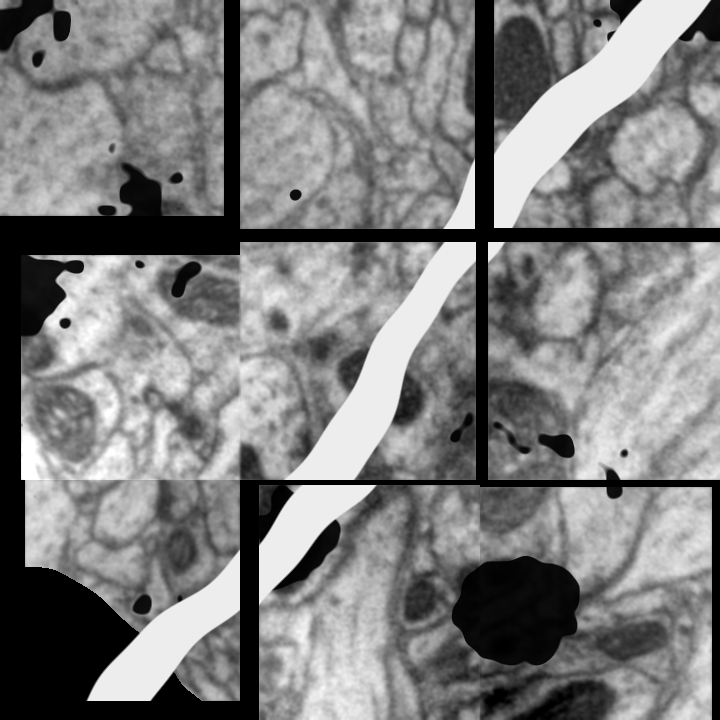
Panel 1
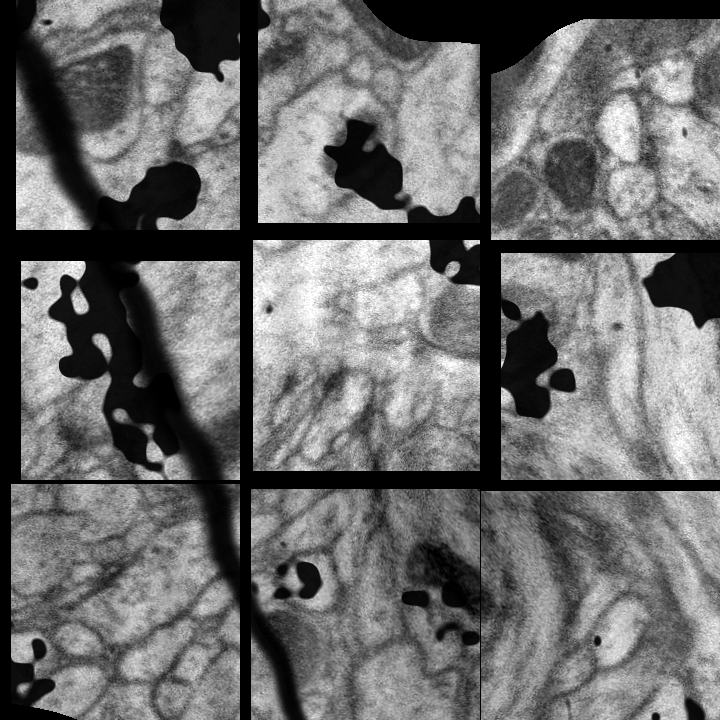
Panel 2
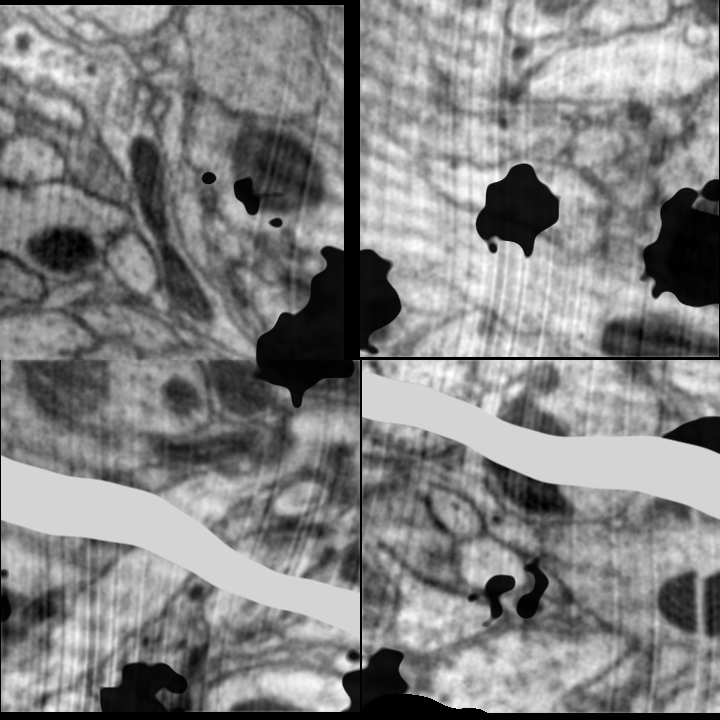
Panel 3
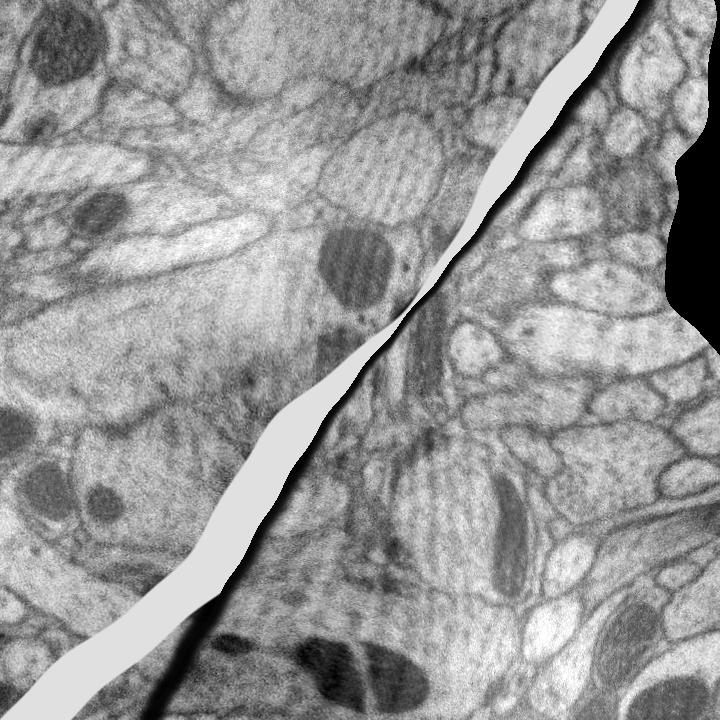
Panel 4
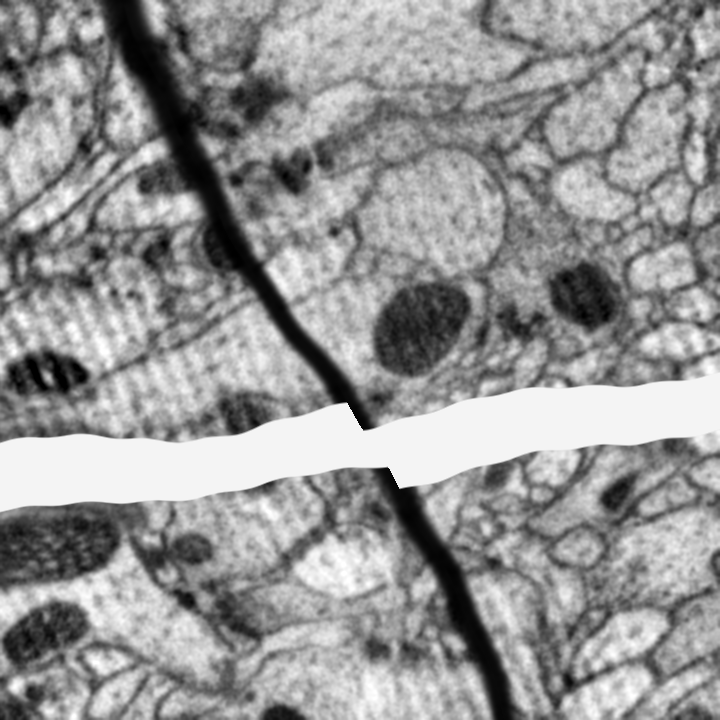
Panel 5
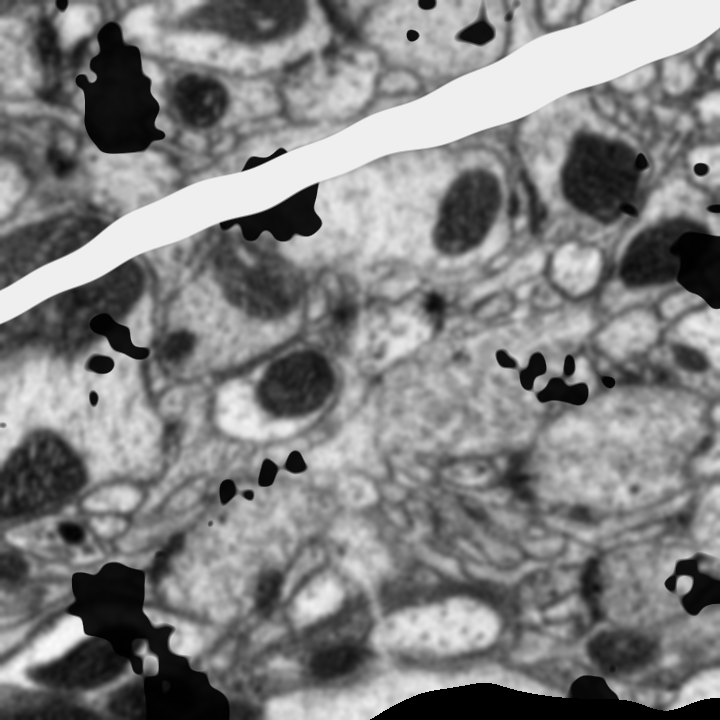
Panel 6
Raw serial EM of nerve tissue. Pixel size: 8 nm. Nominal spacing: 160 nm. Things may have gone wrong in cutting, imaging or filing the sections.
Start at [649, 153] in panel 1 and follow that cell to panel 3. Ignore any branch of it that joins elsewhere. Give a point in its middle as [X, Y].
[28, 354]

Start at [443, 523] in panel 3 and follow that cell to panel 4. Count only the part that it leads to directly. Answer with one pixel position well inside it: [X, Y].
[568, 566]

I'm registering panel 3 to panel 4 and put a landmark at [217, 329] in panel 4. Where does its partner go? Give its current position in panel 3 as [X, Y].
[435, 246]

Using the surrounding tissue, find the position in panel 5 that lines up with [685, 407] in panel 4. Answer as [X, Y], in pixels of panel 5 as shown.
[717, 499]

